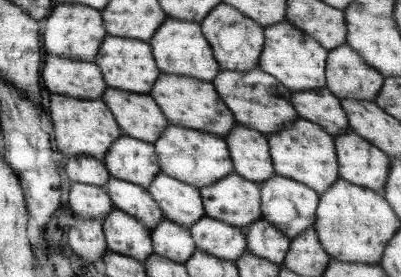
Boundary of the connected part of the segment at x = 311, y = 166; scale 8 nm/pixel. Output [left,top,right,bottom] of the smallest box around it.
[268,120,339,195]

